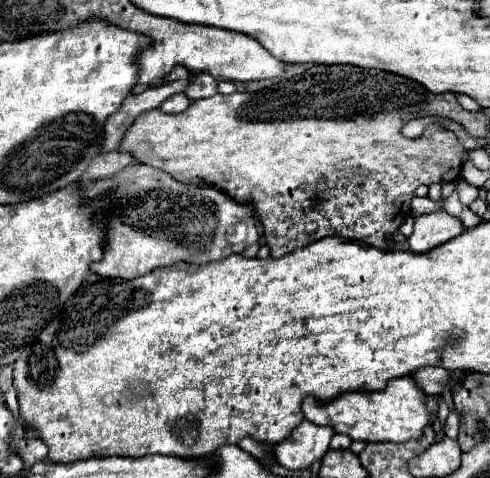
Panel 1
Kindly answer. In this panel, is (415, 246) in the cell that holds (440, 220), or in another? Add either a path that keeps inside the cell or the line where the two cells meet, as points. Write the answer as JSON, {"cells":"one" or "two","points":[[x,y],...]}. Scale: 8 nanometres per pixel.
{"cells":"one","points":[[419,232]]}

